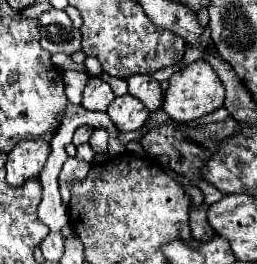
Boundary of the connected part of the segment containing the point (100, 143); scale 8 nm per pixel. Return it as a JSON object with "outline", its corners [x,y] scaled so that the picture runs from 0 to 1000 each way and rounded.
{"outline":[[[370,485],[354,530],[346,530],[346,553],[362,561],[370,591],[377,583],[416,583],[416,492],[401,485]]]}

